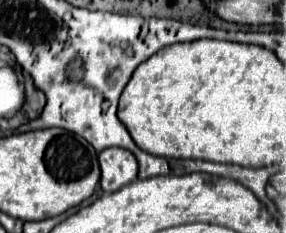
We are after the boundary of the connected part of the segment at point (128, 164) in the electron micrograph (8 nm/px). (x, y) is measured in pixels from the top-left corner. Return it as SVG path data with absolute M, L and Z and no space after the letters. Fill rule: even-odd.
M106 148L98 156L98 160L100 160L100 168L102 168L100 186L106 194L116 192L122 186L136 180L138 162L136 162L136 158L130 150L126 150L126 148Z

